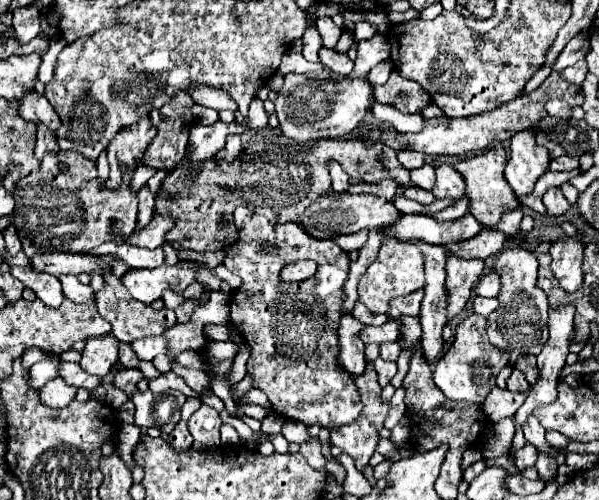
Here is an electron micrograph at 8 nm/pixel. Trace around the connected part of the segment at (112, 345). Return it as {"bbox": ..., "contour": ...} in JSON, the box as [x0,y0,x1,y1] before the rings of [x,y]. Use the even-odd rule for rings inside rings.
{"bbox":[79,334,117,380],"contour":[[[109,334],[109,336],[89,338],[79,364],[87,374],[99,376],[99,380],[103,380],[115,362],[117,362],[117,338]]]}

